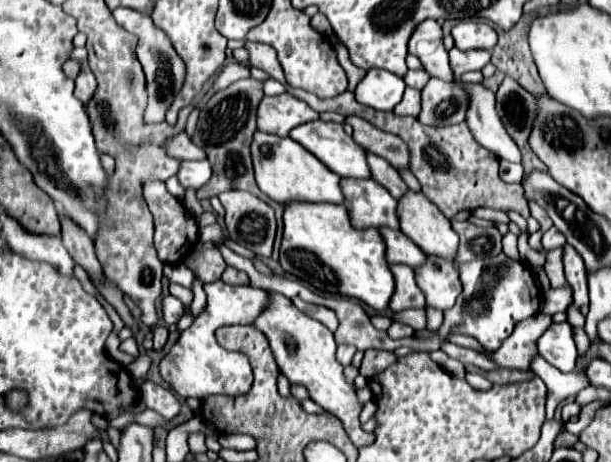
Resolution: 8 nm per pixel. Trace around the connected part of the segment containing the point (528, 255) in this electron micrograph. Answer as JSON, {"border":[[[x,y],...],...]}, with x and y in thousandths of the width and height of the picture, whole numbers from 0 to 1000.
{"border":[[[853,502],[848,513],[848,543],[858,571],[871,580],[887,578],[894,565],[890,550],[882,548],[864,530],[866,509]]]}

